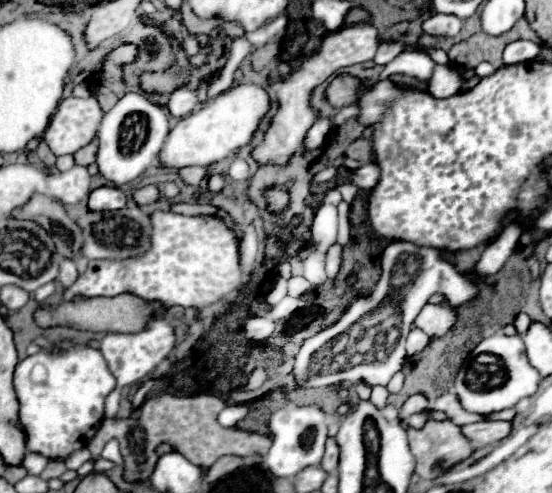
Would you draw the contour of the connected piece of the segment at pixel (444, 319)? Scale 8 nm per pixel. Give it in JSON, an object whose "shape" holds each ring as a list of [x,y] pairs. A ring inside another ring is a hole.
{"shape":[[[426,304],[420,314],[416,316],[416,326],[420,330],[424,330],[430,338],[436,338],[436,336],[444,336],[456,322],[456,314],[450,310],[450,308],[444,308],[444,306],[438,306],[438,304]]]}

